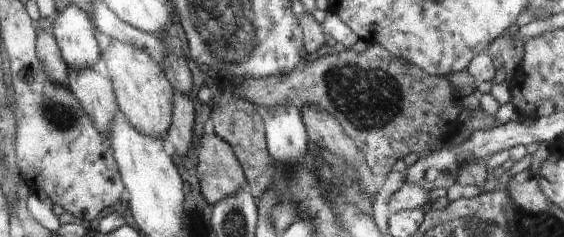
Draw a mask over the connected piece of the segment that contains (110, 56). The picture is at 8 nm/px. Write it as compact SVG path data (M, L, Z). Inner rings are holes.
M112 39L101 52L101 59L108 68L115 100L119 110L140 134L153 139L166 139L173 119L175 89L170 84L162 66L154 62L145 50Z

